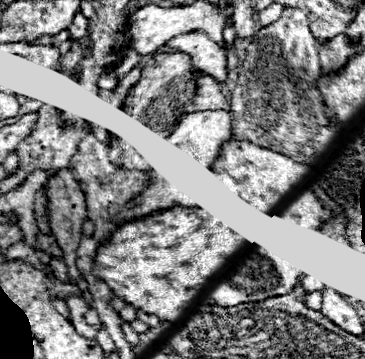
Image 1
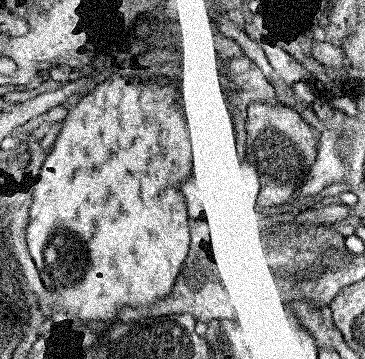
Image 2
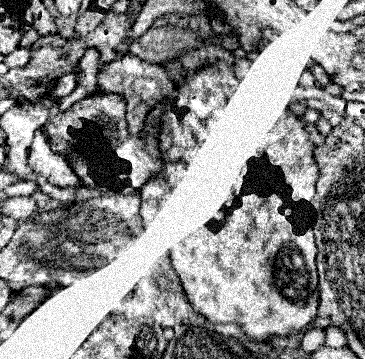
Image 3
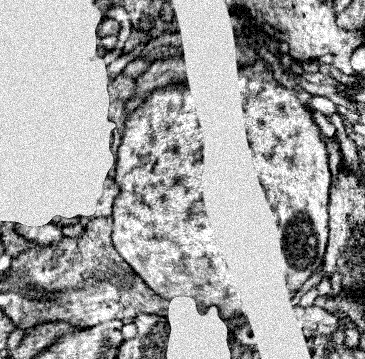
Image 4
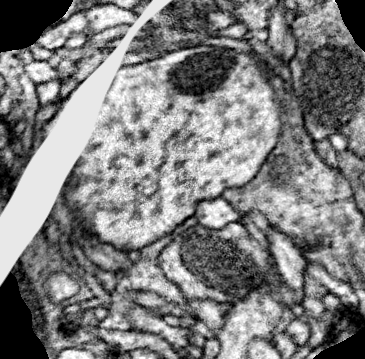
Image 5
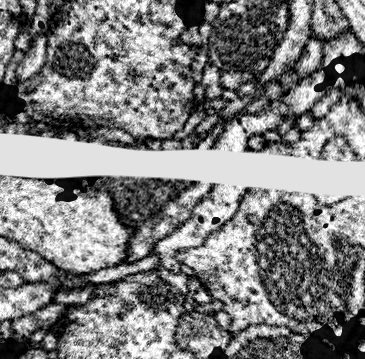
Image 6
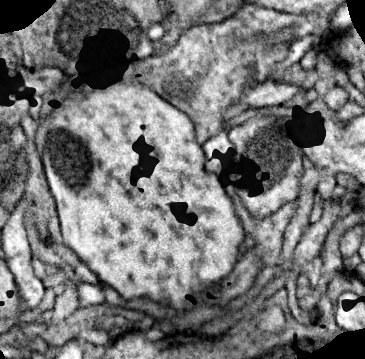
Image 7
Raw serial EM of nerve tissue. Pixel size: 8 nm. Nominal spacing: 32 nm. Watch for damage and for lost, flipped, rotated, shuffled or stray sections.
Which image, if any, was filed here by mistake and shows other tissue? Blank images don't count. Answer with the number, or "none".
6

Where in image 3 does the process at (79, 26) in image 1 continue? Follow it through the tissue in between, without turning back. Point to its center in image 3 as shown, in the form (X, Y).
(21, 56)

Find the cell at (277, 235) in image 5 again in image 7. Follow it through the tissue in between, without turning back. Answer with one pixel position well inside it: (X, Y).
(272, 93)

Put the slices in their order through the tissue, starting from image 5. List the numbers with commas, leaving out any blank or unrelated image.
5, 7, 4, 2, 3, 1

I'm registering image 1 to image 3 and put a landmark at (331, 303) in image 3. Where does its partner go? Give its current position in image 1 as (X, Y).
(279, 305)

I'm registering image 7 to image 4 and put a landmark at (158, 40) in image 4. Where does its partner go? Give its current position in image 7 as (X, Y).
(254, 310)

